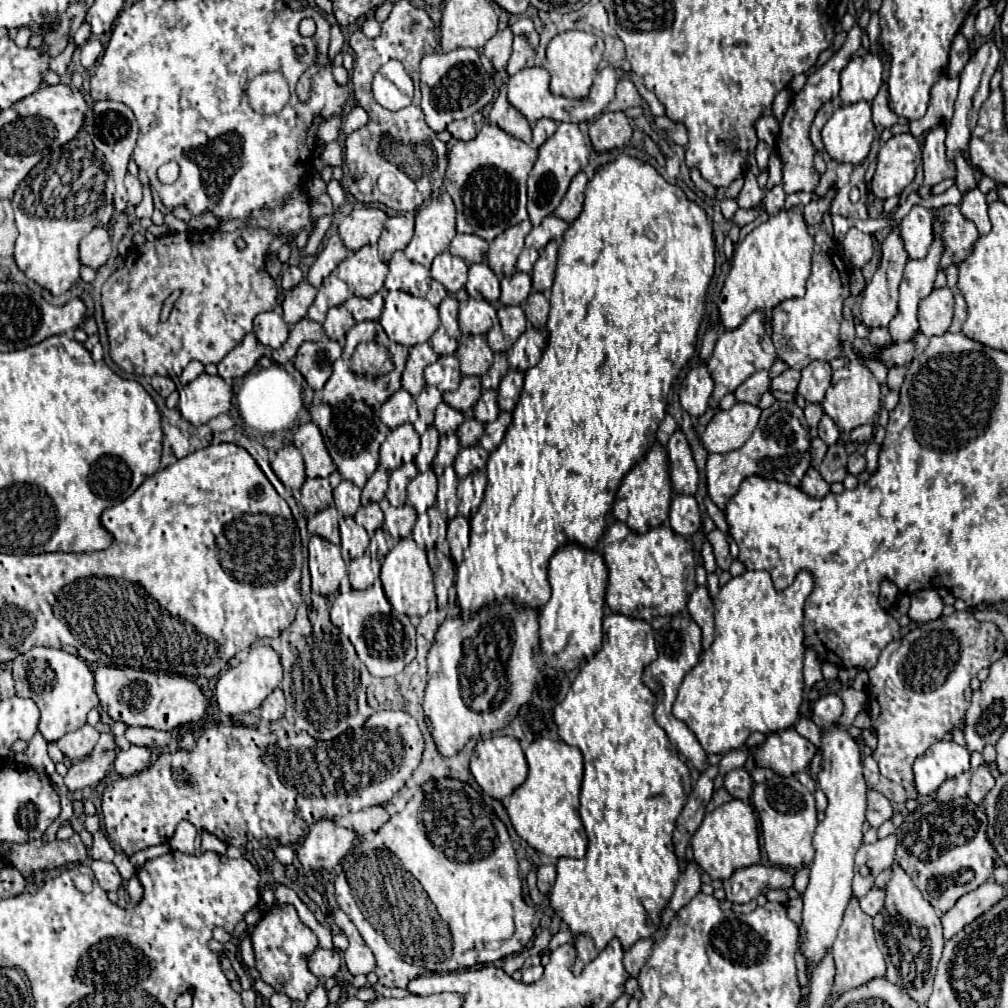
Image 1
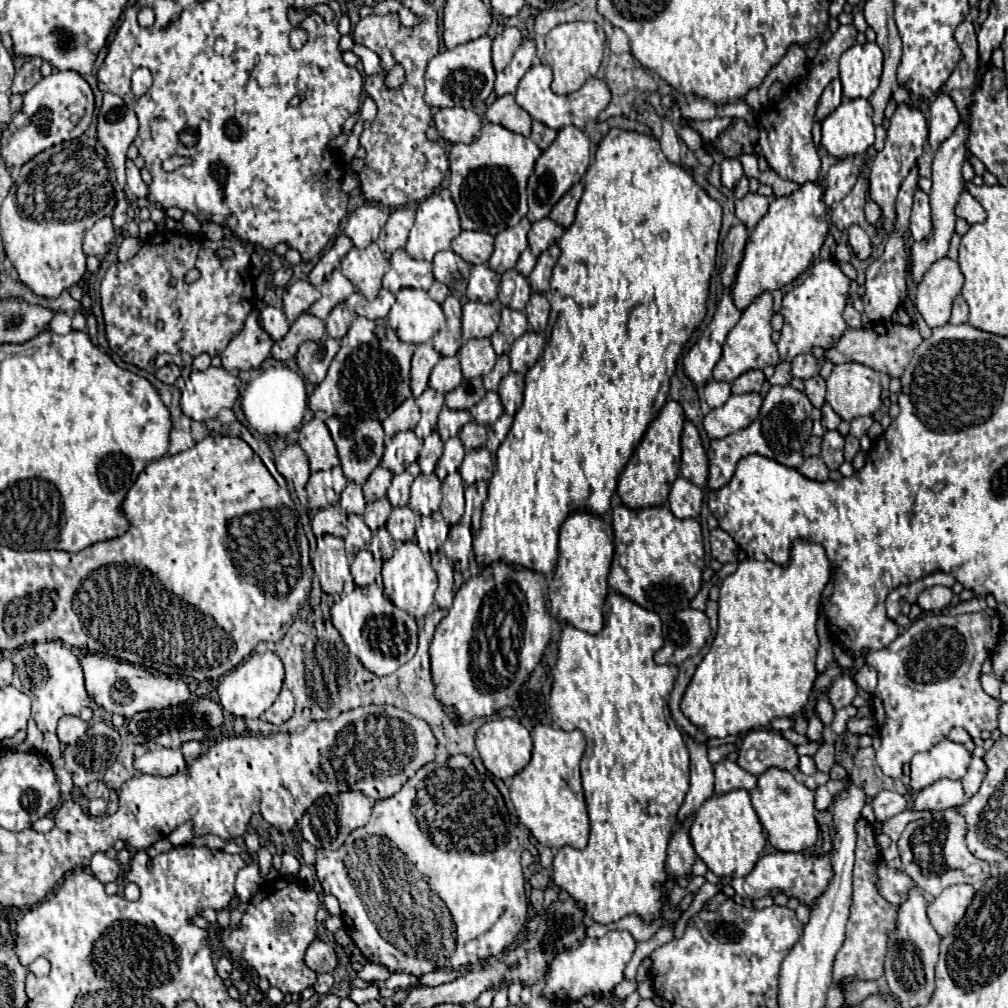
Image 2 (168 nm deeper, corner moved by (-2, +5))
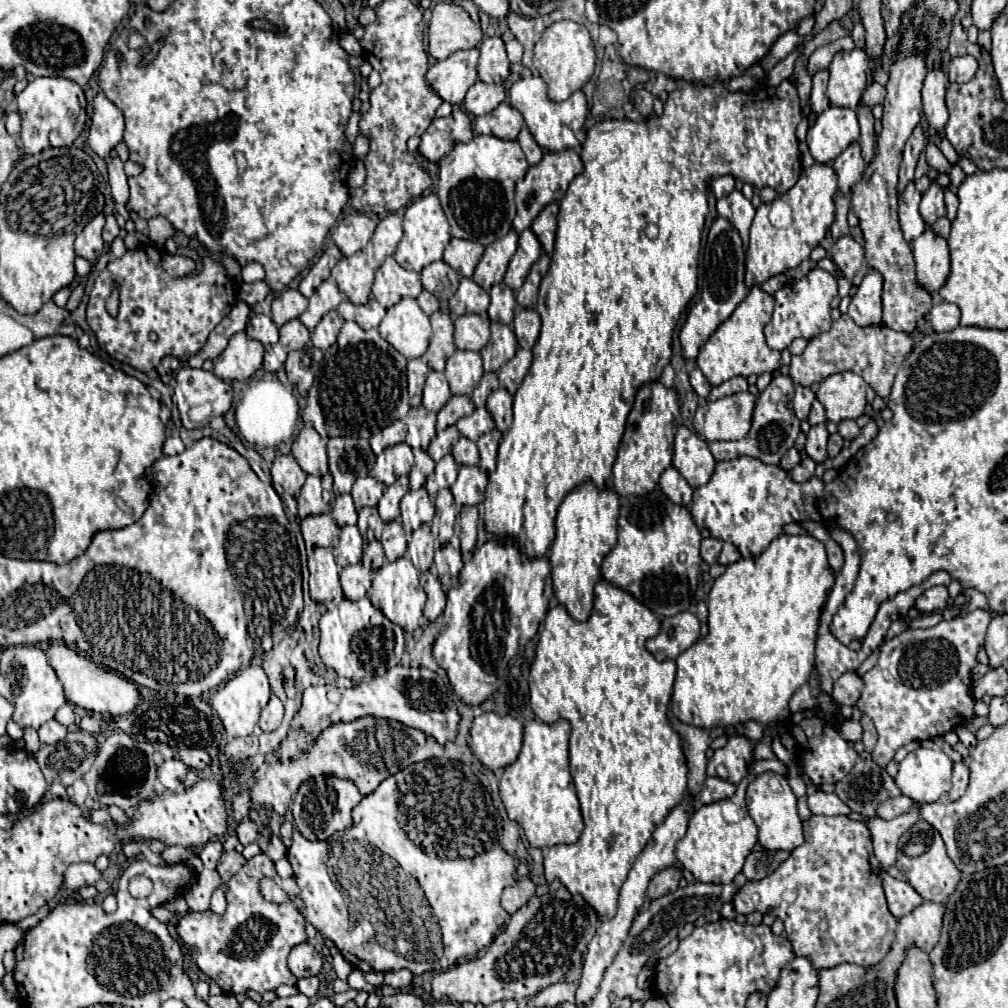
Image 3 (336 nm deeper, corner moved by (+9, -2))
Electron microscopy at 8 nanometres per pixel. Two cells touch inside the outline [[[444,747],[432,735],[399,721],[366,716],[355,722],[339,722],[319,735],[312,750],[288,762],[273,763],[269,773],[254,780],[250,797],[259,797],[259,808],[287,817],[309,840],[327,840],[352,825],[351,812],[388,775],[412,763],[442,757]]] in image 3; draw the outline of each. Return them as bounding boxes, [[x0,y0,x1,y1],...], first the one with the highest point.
[[250,716,444,817],[289,775,363,840]]

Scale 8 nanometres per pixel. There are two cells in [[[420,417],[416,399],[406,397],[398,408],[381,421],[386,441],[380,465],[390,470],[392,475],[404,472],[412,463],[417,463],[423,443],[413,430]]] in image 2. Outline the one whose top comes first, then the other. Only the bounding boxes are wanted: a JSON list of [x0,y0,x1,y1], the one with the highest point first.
[[381,397,421,440],[380,430,422,475]]

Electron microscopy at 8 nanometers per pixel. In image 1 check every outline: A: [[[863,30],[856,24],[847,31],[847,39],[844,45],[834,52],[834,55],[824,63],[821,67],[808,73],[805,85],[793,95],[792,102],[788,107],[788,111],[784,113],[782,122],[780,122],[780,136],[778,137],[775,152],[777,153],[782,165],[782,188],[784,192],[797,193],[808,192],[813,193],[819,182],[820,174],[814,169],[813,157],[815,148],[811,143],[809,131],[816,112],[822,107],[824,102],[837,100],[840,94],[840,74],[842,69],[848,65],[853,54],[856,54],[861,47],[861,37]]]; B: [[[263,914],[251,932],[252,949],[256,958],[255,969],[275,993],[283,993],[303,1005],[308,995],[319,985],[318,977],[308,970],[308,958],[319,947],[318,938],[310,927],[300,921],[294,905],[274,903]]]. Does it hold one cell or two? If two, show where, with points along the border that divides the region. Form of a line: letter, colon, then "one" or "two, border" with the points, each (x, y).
A: one
B: one

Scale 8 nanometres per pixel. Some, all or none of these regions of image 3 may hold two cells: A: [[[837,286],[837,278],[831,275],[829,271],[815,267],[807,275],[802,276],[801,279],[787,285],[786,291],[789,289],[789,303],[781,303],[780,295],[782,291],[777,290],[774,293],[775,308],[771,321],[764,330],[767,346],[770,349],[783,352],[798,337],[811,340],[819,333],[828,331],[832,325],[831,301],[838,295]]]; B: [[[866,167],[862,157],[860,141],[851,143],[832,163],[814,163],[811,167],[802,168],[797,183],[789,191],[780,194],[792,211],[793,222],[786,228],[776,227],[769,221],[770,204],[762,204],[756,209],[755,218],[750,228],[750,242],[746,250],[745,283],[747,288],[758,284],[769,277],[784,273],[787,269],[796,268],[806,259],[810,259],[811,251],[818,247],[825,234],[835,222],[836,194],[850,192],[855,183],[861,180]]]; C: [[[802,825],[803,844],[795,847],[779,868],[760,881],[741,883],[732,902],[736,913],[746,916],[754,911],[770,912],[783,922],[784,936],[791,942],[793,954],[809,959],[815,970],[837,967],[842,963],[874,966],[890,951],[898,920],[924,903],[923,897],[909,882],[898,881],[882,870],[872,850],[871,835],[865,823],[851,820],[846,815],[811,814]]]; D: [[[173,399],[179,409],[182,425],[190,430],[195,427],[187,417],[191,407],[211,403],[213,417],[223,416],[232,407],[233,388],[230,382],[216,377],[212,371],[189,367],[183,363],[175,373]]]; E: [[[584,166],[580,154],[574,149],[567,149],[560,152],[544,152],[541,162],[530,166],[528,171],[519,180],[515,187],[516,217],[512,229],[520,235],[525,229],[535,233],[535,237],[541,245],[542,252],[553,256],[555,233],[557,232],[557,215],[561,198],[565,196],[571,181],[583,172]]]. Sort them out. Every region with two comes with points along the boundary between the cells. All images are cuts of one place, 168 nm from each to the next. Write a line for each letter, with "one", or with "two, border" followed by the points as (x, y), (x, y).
A: one
B: two, border (832, 163), (837, 178), (839, 192)
C: two, border (882, 870), (879, 875), (886, 905), (898, 919)
D: one
E: two, border (559, 202), (557, 200), (550, 202), (532, 220), (531, 227)

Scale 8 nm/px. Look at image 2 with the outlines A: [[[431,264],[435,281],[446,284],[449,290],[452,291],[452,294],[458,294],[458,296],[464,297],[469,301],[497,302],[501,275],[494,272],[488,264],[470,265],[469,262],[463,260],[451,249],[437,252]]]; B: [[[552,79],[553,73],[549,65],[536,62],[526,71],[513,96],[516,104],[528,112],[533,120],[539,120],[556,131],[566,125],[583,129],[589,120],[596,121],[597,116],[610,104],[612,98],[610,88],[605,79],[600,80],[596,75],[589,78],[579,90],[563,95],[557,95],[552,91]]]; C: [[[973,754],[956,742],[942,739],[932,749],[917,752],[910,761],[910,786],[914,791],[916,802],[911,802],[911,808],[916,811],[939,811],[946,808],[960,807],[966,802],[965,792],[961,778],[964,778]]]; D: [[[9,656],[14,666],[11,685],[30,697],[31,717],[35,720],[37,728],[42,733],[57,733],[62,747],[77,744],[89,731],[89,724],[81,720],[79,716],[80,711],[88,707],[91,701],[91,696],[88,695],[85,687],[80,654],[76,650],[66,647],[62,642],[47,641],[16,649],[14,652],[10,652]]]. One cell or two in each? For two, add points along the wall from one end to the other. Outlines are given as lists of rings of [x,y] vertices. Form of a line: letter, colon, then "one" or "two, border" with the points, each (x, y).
A: two, border (471, 265), (467, 281), (464, 296)
B: one
C: two, border (960, 780), (943, 777), (914, 794)
D: two, border (78, 717), (76, 715), (64, 715), (57, 723), (57, 732)

